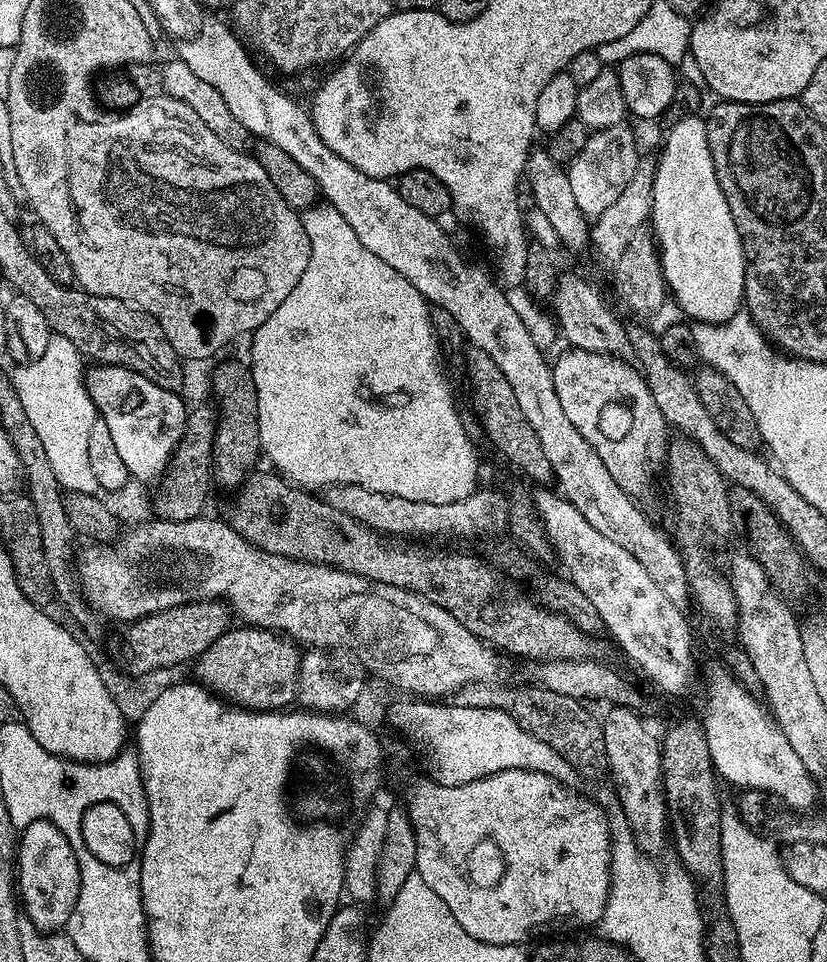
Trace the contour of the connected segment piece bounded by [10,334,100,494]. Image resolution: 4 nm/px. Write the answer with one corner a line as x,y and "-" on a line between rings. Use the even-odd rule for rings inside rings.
53,334
50,346
46,346
42,358
19,365
15,371
10,376
14,390
18,390
18,399
22,401
22,406
34,425
34,431
38,433
38,439
46,450
50,467
65,493
99,493
98,482
90,471
89,453
90,430
98,413
88,393
88,387
84,385
85,357
80,355
70,338

